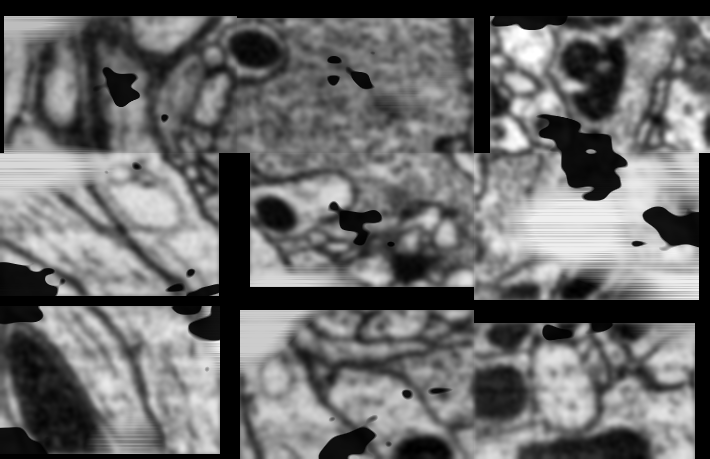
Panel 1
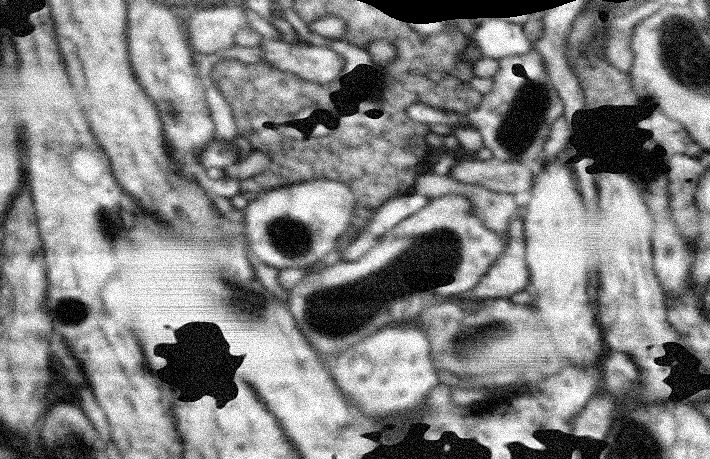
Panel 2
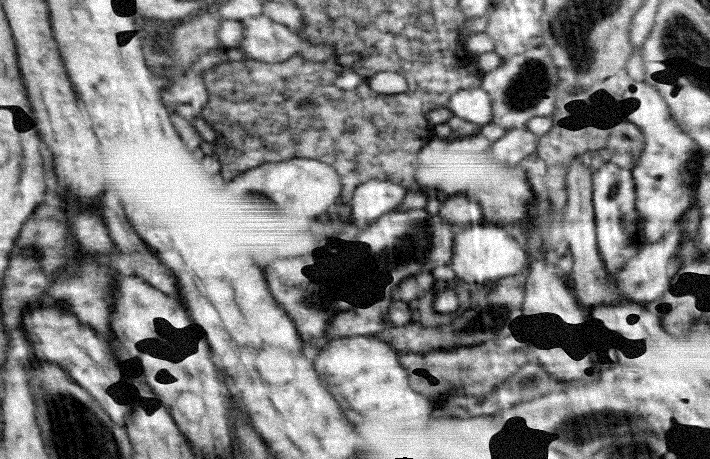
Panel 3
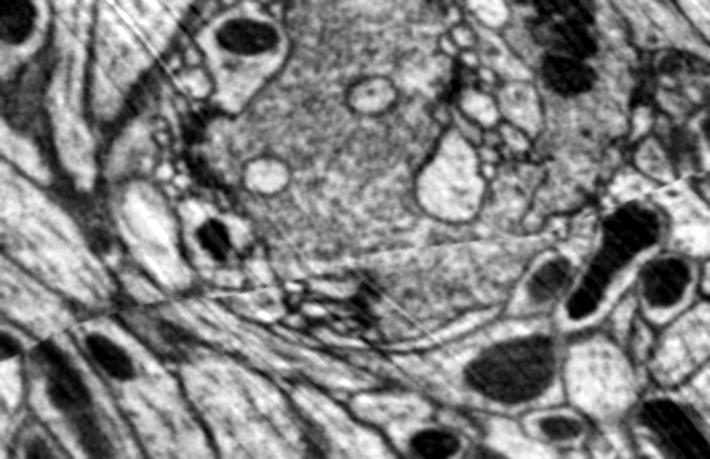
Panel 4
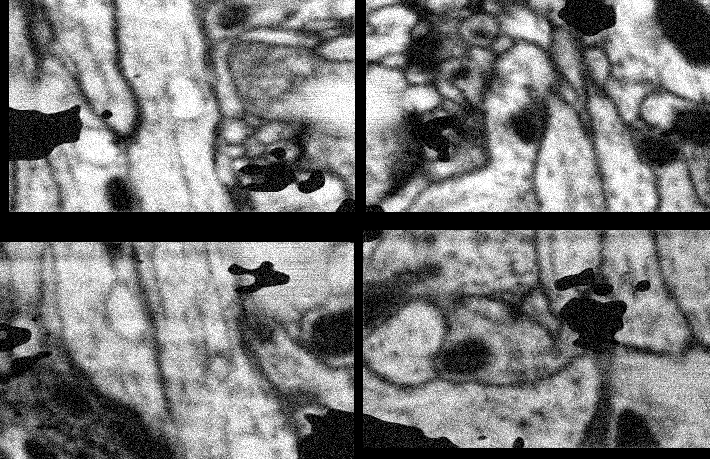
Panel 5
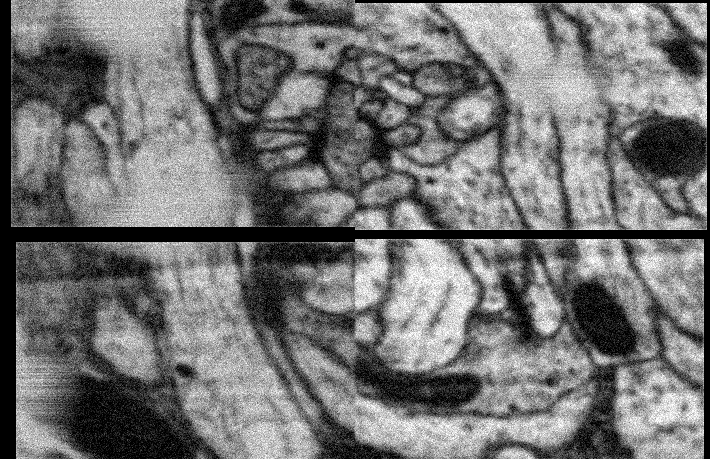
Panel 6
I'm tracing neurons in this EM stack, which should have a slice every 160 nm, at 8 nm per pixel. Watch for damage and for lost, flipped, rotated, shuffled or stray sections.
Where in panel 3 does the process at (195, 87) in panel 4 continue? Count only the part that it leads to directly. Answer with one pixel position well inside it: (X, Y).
(186, 98)

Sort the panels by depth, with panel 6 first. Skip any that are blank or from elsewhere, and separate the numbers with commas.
6, 5, 2, 3, 1, 4

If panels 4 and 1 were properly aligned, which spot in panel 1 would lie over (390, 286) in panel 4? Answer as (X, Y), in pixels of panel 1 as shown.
(402, 252)

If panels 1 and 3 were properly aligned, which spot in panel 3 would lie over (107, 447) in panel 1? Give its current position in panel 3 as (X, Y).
(126, 458)

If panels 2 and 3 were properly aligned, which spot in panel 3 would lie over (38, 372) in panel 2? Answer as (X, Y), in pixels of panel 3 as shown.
(46, 372)

